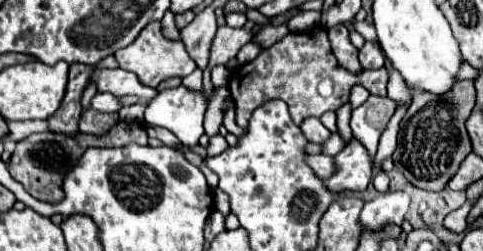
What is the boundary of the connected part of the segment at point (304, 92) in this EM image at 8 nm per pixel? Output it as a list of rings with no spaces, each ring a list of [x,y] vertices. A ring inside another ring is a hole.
[[[319,24],[319,26],[313,26],[309,32],[287,34],[283,40],[263,50],[253,62],[231,70],[229,92],[235,102],[235,122],[241,128],[247,128],[255,108],[259,108],[261,104],[273,98],[283,100],[289,106],[289,114],[293,122],[301,126],[301,122],[309,116],[319,118],[323,112],[329,112],[329,110],[335,112],[337,108],[347,104],[349,92],[353,86],[361,84],[369,90],[371,96],[385,96],[387,82],[389,82],[387,68],[363,70],[361,74],[353,74],[347,68],[343,68],[331,50],[327,28]]]

